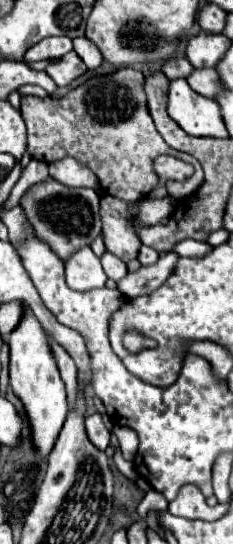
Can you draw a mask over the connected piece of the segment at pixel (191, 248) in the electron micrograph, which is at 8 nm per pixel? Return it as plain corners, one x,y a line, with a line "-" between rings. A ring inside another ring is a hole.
182,240
172,248
172,252
176,252
178,256
204,256
204,252
210,252
210,250
212,246
196,240

